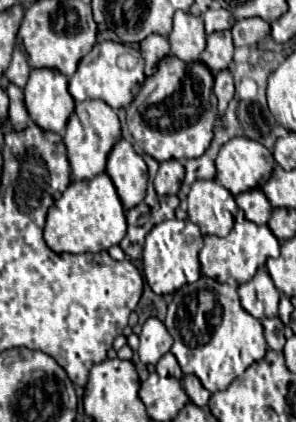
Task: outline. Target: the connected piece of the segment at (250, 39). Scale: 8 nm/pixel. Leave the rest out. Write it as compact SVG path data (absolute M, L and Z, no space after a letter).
M250 17L250 19L240 19L236 21L236 25L232 27L232 35L234 35L234 45L236 47L252 47L256 45L260 39L264 39L270 33L270 23L258 17Z

